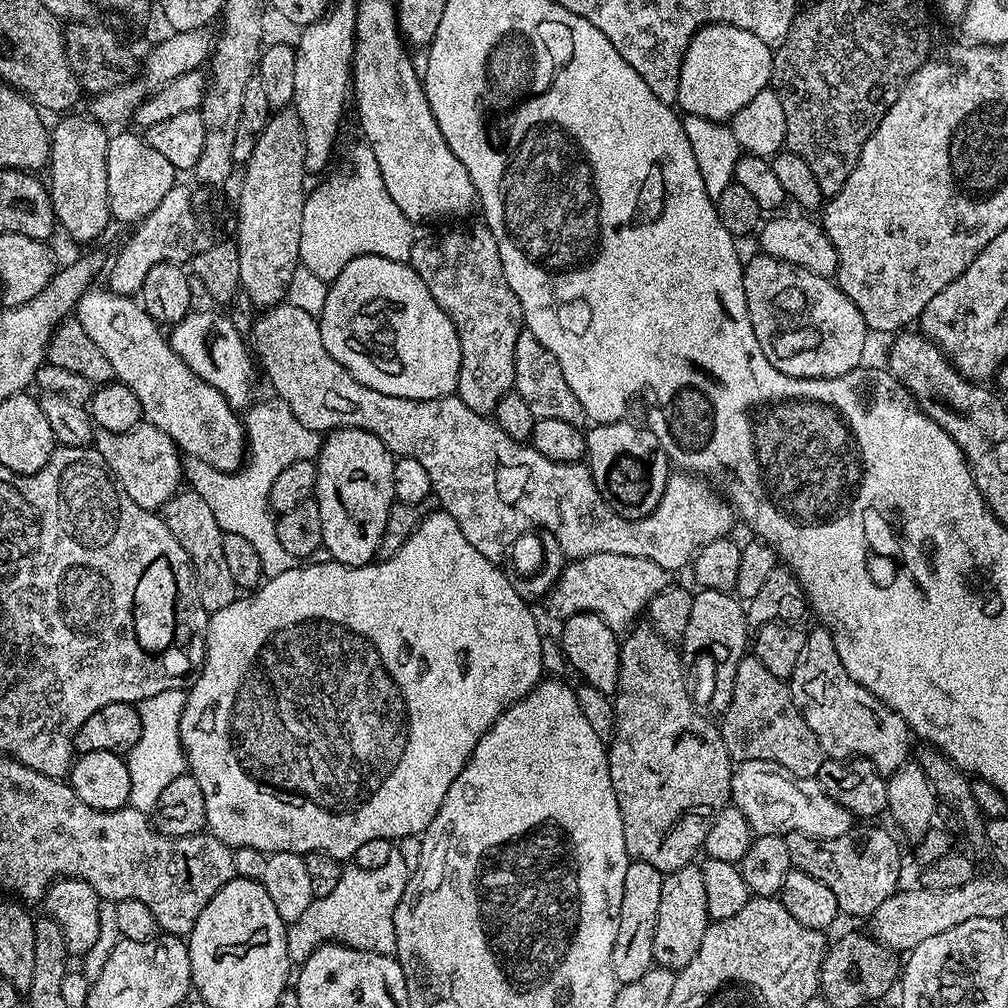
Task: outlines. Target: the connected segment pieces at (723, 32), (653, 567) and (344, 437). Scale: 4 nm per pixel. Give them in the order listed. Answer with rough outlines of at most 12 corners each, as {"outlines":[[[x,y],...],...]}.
{"outlines":[[[705,24],[682,58],[679,111],[721,122],[769,87],[770,45]],[[590,554],[548,593],[560,622],[592,612],[620,634],[669,587],[650,558]],[[337,428],[316,466],[322,548],[376,560],[396,500],[394,457],[374,434]]]}

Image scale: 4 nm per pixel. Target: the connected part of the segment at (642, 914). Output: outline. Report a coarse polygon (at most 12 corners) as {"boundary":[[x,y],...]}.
{"boundary":[[632,860],[614,938],[617,985],[654,967],[665,873]]}

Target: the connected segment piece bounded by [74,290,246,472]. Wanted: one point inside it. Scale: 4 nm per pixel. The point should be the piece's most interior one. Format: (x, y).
(200, 421)

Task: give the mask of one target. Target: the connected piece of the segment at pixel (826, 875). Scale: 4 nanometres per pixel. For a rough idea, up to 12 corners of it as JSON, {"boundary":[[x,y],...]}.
{"boundary":[[884,828],[784,837],[797,872],[841,913],[871,917],[901,887]]}

